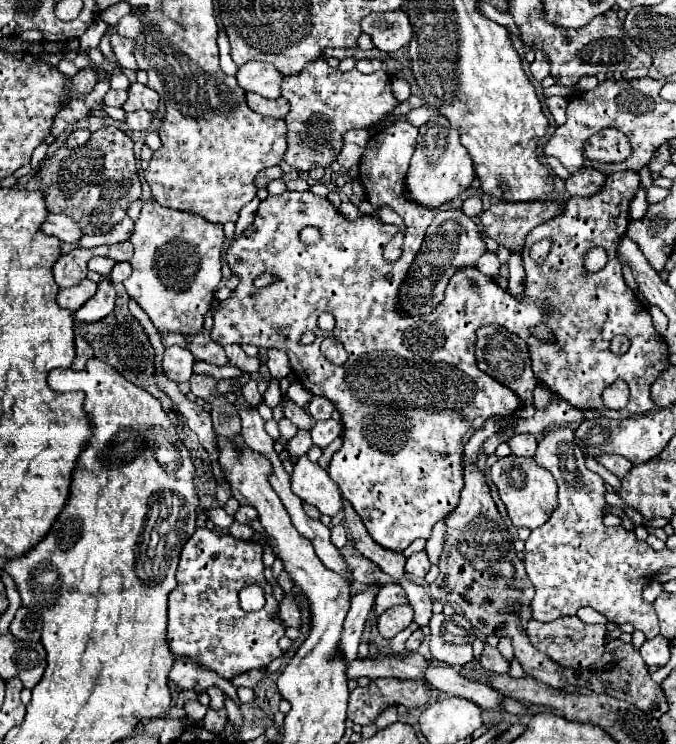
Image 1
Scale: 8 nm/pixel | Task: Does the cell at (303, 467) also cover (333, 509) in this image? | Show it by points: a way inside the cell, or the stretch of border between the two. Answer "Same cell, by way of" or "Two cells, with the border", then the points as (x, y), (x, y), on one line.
Same cell, by way of (309, 476)

